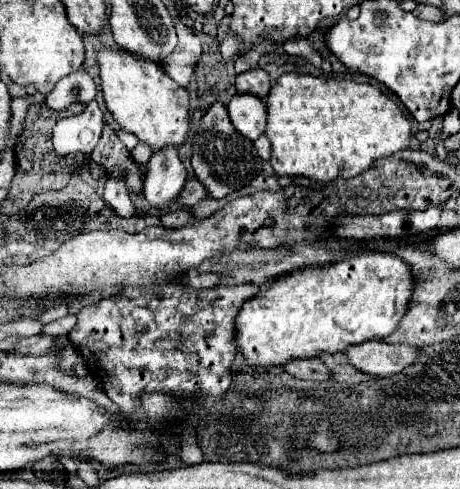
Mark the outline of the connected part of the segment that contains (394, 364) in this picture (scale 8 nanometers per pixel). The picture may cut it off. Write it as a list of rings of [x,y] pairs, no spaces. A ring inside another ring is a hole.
[[[369,340],[367,344],[355,344],[343,352],[349,364],[361,372],[373,376],[391,376],[403,372],[417,356],[417,348],[391,346],[383,340]]]

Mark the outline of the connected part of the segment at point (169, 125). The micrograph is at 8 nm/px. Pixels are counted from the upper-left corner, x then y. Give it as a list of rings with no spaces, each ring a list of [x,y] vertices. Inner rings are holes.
[[[103,46],[97,50],[97,62],[99,62],[99,78],[101,78],[101,90],[105,96],[105,106],[113,114],[113,118],[119,122],[119,126],[127,132],[133,132],[139,136],[141,142],[147,142],[153,150],[159,150],[167,144],[183,144],[187,138],[189,128],[189,96],[185,88],[177,86],[163,68],[147,60],[143,56],[135,56],[135,52],[127,52],[117,46]]]

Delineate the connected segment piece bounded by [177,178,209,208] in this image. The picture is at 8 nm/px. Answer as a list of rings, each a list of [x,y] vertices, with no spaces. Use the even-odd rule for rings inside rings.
[[[191,178],[191,180],[187,180],[187,184],[185,184],[185,188],[183,188],[183,194],[179,196],[177,202],[179,202],[183,208],[191,208],[191,206],[199,204],[199,202],[205,200],[205,198],[209,198],[209,196],[207,196],[207,190],[203,188],[203,184],[199,184],[197,178]]]

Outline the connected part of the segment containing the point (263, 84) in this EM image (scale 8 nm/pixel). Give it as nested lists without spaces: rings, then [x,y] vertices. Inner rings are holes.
[[[253,68],[253,70],[247,70],[243,74],[237,74],[235,88],[237,88],[239,94],[249,92],[249,94],[265,98],[269,88],[271,88],[271,80],[269,80],[269,74],[263,68]]]

